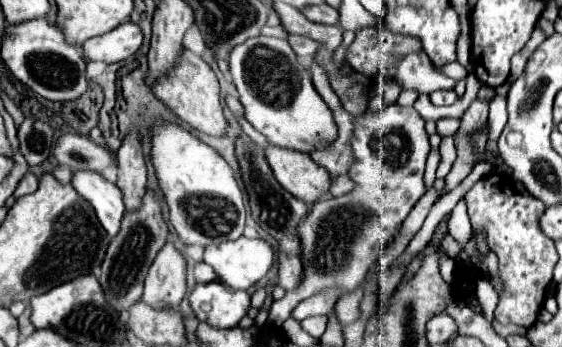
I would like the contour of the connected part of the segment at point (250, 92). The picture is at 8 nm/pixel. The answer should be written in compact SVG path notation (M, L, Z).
M269 36L249 38L231 50L229 72L245 108L245 118L271 146L309 154L335 142L337 124L333 114L313 88L309 72L299 64L287 40Z

